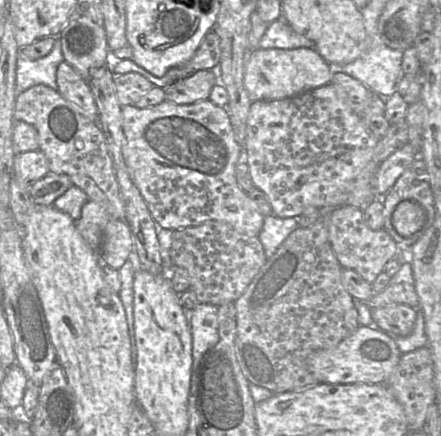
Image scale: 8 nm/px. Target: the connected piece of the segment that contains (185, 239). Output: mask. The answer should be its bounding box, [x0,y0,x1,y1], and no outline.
[170,221,267,306]

